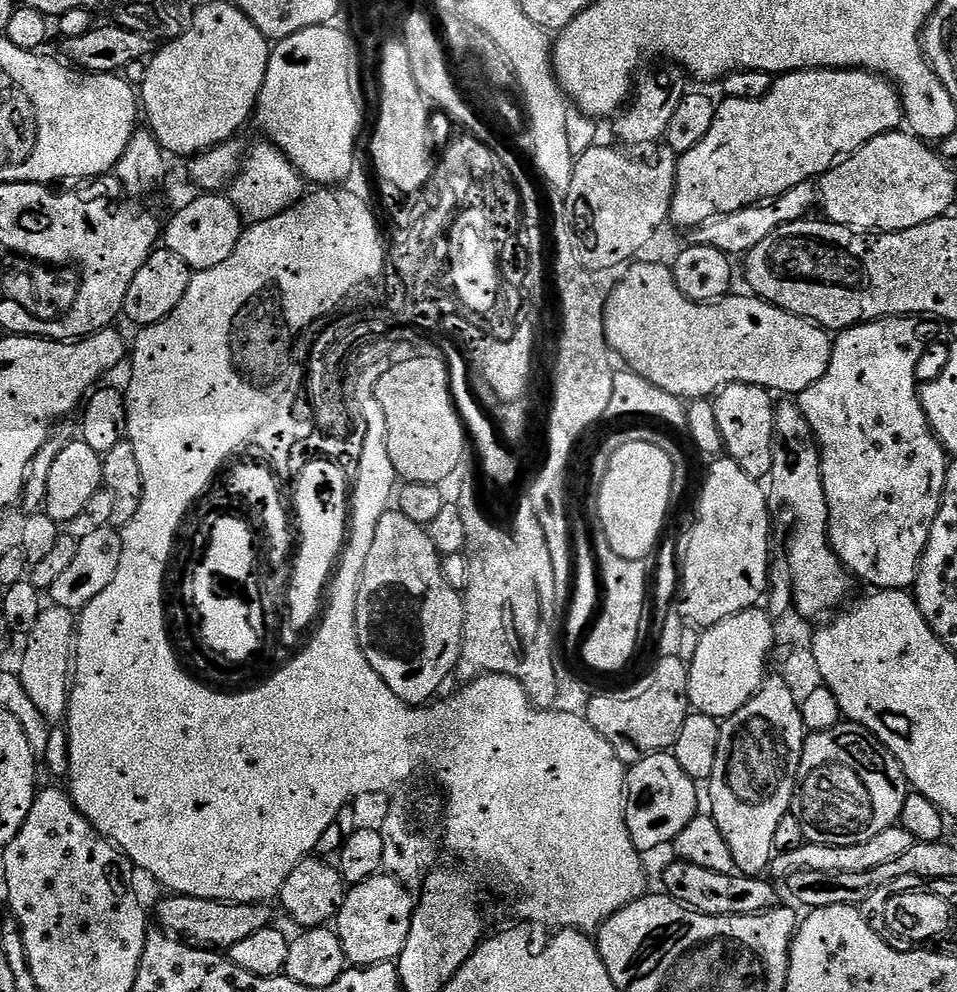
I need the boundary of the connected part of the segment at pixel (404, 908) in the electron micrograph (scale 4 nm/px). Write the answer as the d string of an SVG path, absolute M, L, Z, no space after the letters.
M377 874L366 878L366 882L351 885L344 893L340 913L334 921L334 931L342 942L348 964L368 968L372 964L399 961L415 912L416 900L413 893L390 875Z

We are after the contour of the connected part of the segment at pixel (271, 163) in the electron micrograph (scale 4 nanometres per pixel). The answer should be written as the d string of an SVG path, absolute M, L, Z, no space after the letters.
M271 142L256 144L247 149L240 165L240 171L232 179L226 195L238 210L241 221L248 224L266 222L288 208L293 208L305 195L306 181L299 170L286 158L286 154Z

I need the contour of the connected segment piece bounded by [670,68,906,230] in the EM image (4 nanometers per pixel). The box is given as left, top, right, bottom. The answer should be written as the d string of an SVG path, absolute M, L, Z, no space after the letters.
M813 68L803 72L785 72L773 79L772 89L762 98L721 99L716 105L710 134L706 134L694 150L676 161L671 223L691 230L707 220L713 220L715 216L725 216L752 204L771 202L794 186L823 176L837 162L866 146L866 142L897 131L905 120L904 106L900 103L896 85L887 76L877 76L859 68Z

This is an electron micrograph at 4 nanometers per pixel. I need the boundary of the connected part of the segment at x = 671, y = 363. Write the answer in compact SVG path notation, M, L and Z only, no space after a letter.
M667 263L635 264L627 269L629 272L625 274L624 281L612 293L607 293L604 336L608 339L609 349L617 357L620 355L631 371L654 382L654 386L691 402L715 397L728 384L753 384L773 394L799 394L814 386L814 382L826 374L833 341L829 329L767 304L755 294L729 294L711 302L691 300L678 290Z

